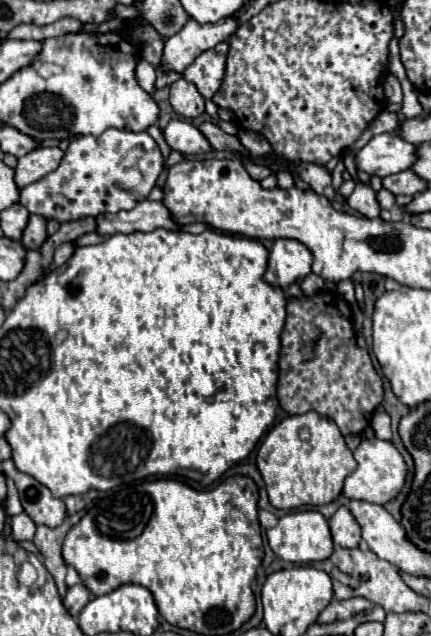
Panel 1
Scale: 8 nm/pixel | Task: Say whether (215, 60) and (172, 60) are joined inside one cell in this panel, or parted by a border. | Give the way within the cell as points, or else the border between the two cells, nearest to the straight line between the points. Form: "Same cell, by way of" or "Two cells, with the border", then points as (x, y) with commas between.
Two cells, with the border (182, 75), (201, 52), (215, 48), (217, 44), (228, 39)

